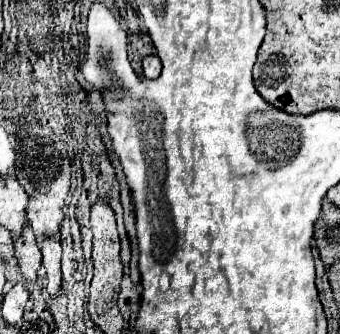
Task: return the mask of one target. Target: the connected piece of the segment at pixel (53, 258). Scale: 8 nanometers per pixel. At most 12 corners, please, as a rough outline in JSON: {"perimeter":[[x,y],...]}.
{"perimeter":[[58,235],[42,239],[42,265],[48,291],[58,295],[62,283]]}

